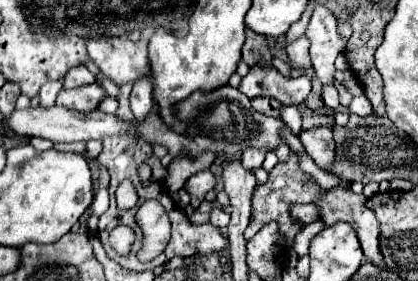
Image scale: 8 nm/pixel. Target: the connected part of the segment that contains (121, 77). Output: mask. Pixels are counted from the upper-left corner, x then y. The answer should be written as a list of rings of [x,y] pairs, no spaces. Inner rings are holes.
[[[115,37],[115,41],[87,41],[91,61],[115,85],[135,85],[139,79],[151,79],[151,63],[147,57],[147,39],[129,41]]]

